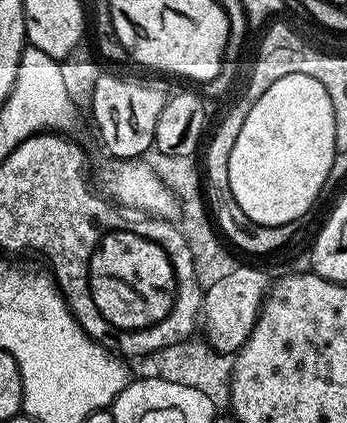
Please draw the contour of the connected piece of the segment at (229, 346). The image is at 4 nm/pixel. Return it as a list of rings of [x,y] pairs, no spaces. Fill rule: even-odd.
[[[236,266],[233,274],[220,278],[215,285],[209,286],[203,293],[203,310],[201,313],[201,332],[213,351],[235,354],[244,342],[250,338],[263,302],[269,291],[269,280],[259,268]]]

